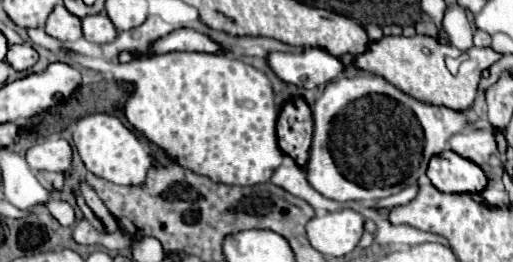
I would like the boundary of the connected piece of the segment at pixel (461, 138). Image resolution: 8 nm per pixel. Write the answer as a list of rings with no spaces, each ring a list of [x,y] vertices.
[[[465,130],[455,134],[449,140],[449,148],[459,154],[461,158],[467,158],[475,162],[477,166],[483,166],[491,154],[497,152],[495,138],[489,130]]]

